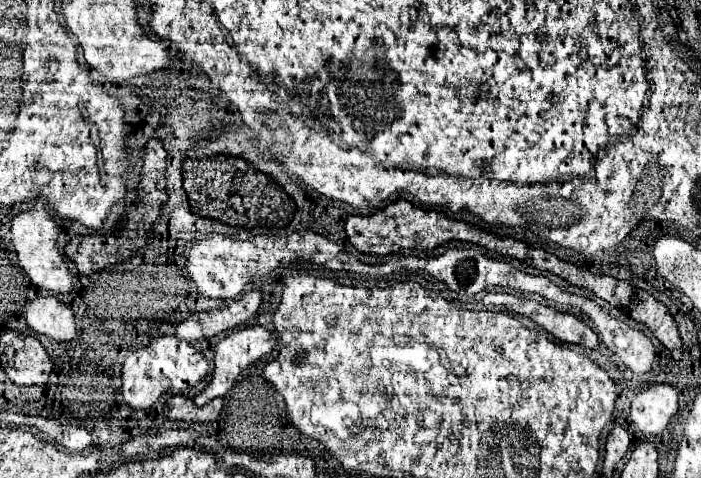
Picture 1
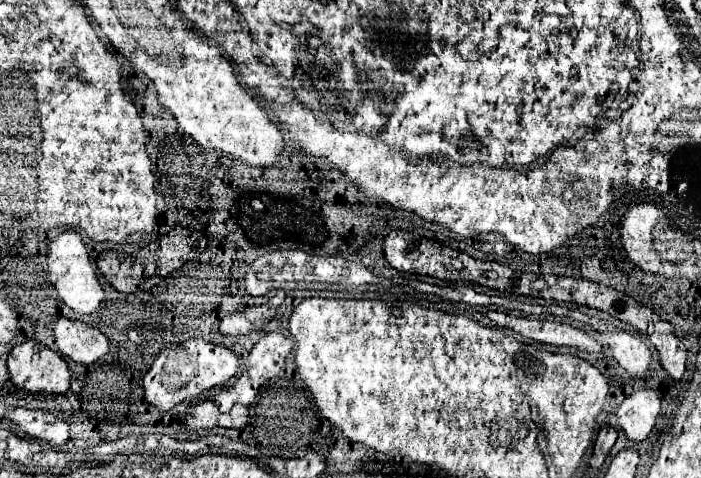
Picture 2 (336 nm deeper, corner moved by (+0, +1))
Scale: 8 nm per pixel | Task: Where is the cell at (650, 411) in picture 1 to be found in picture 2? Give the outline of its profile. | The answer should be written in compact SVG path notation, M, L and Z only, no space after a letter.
M637 390L629 394L623 404L617 408L617 424L627 434L629 440L645 440L655 424L655 418L659 414L661 400L655 390Z

